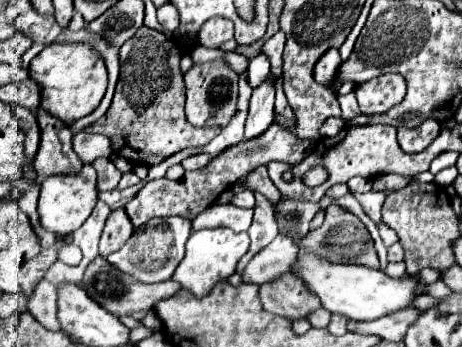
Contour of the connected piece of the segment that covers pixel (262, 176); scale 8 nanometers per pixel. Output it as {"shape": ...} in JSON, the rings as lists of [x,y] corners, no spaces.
{"shape":[[[263,165],[261,167],[257,167],[245,178],[241,179],[235,183],[235,185],[232,185],[231,188],[224,191],[220,195],[216,204],[229,203],[235,193],[245,189],[256,190],[262,193],[272,203],[276,203],[281,197],[281,193],[268,176],[267,166]]]}

